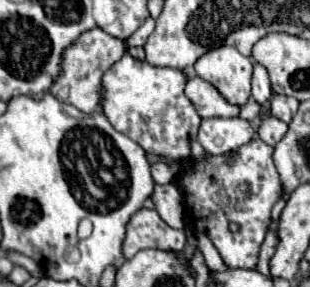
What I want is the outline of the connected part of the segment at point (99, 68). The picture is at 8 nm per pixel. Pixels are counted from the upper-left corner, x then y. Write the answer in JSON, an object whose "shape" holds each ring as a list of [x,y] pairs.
{"shape":[[[91,29],[87,33],[83,33],[79,37],[79,41],[75,45],[71,45],[69,49],[65,49],[63,53],[63,75],[57,77],[57,81],[51,87],[51,93],[57,101],[67,103],[77,107],[83,113],[95,113],[103,109],[103,87],[101,87],[101,77],[103,73],[115,63],[119,61],[119,57],[123,57],[123,53],[127,51],[125,43],[107,35],[105,31]]]}

